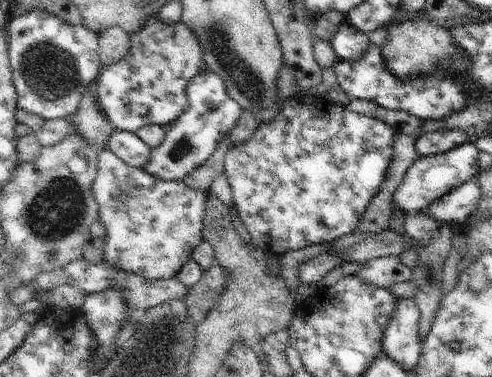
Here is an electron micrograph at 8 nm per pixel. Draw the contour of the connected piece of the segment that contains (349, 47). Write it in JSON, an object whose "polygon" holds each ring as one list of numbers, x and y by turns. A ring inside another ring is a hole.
{"polygon":[[344,18,340,24,336,25,334,38,332,41,333,49,340,56,341,60,358,60,370,46,371,40,368,35,358,32,348,24]]}

